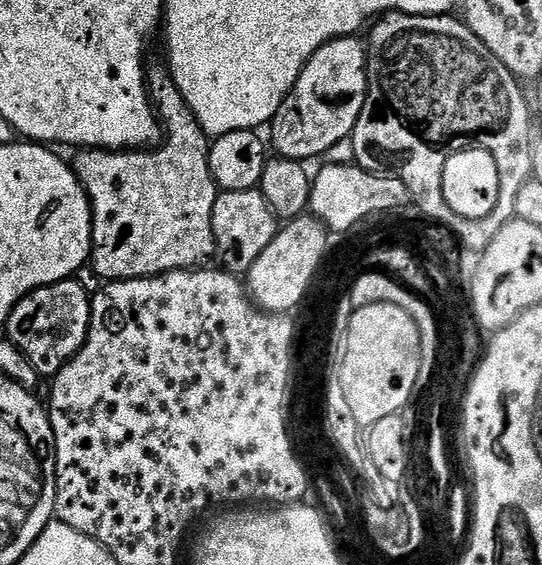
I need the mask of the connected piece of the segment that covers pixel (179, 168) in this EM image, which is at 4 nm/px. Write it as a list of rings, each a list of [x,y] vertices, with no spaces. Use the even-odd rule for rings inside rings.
[[[149,63],[146,83],[148,99],[157,117],[166,125],[162,143],[151,150],[80,150],[75,153],[76,161],[73,159],[70,164],[92,207],[90,268],[104,282],[137,280],[147,276],[160,276],[164,272],[176,272],[180,268],[194,268],[203,265],[207,261],[204,259],[211,257],[216,250],[212,215],[218,189],[210,174],[210,137],[202,130],[186,98],[182,98],[182,90],[178,90],[167,63]]]

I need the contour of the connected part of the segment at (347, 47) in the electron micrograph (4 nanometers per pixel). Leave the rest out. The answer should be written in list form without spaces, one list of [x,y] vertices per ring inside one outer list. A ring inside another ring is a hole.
[[[340,36],[326,42],[306,62],[292,93],[273,118],[270,125],[271,151],[285,160],[301,162],[309,162],[315,156],[323,157],[330,146],[351,137],[367,97],[368,54],[365,41],[356,36]]]

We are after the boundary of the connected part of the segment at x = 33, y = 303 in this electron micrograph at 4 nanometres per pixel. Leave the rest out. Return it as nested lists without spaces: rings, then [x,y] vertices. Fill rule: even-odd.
[[[79,279],[60,280],[57,284],[35,288],[23,296],[8,315],[7,339],[12,341],[22,354],[40,372],[41,377],[51,378],[78,354],[86,342],[92,317],[92,301]]]

